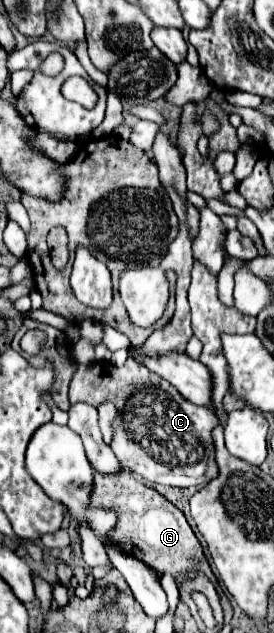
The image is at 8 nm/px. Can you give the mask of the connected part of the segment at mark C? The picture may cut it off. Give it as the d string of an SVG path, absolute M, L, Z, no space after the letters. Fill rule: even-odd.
M128 358L122 368L112 364L78 366L70 386L70 402L98 406L104 400L116 402L120 410L110 448L124 468L146 478L150 474L154 474L154 478L160 474L160 484L184 488L204 486L218 476L212 430L220 422L212 408L186 402L170 382L132 358ZM178 452L182 452L182 456Z

